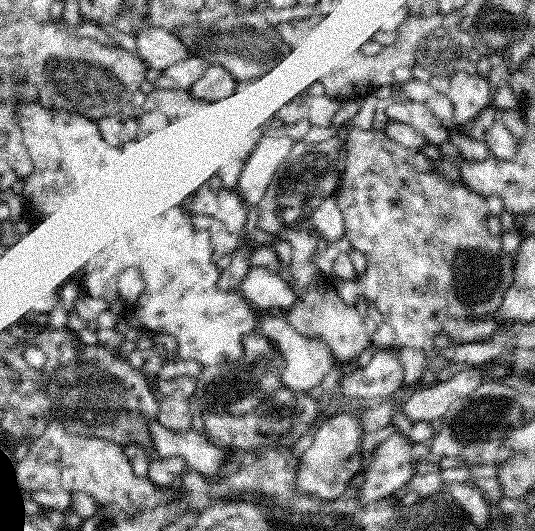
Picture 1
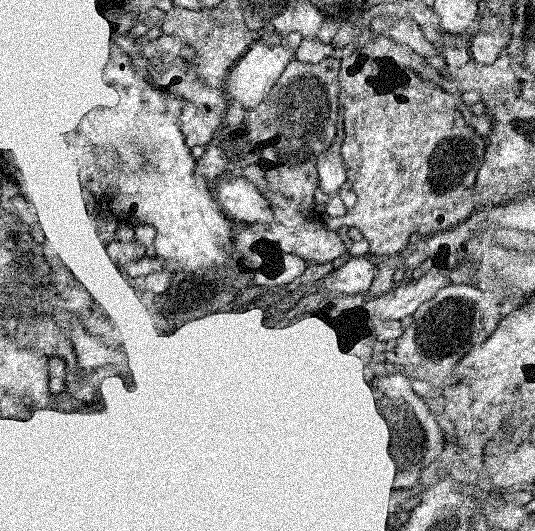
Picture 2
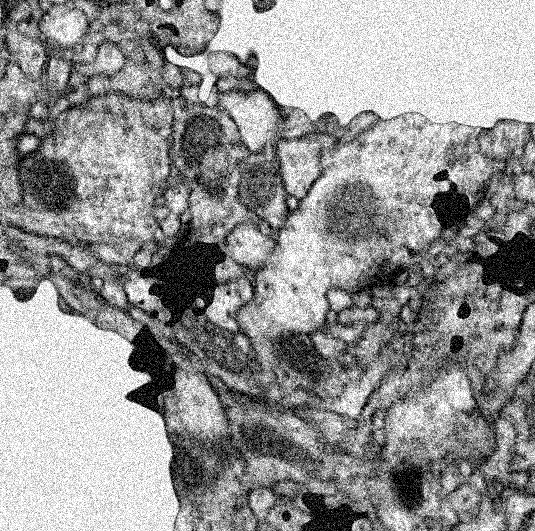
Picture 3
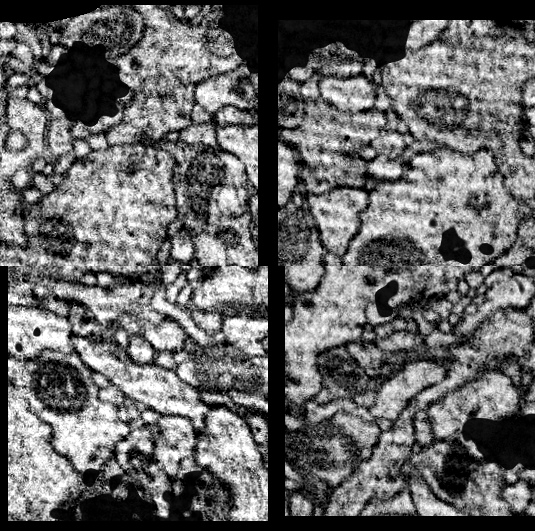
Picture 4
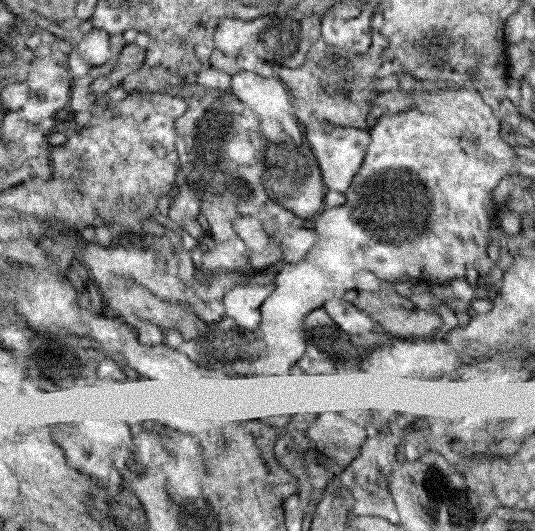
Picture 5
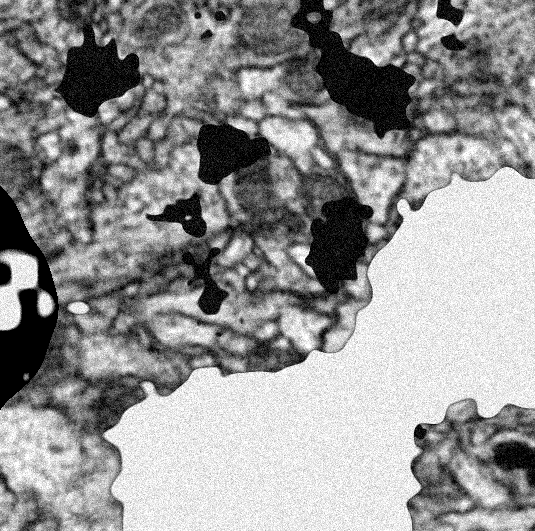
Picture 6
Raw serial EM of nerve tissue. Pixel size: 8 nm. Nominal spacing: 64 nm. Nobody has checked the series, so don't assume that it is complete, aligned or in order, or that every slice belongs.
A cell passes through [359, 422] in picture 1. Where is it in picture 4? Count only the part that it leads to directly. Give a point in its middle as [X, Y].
[227, 447]

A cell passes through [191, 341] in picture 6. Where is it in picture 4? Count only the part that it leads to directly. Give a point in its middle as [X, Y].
[170, 337]

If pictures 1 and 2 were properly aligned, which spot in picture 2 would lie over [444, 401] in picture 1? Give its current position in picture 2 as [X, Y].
[413, 301]

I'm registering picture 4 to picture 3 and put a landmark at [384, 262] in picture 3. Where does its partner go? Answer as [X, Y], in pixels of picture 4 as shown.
[428, 277]

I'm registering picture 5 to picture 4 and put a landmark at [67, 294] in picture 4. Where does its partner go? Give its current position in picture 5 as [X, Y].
[70, 251]

